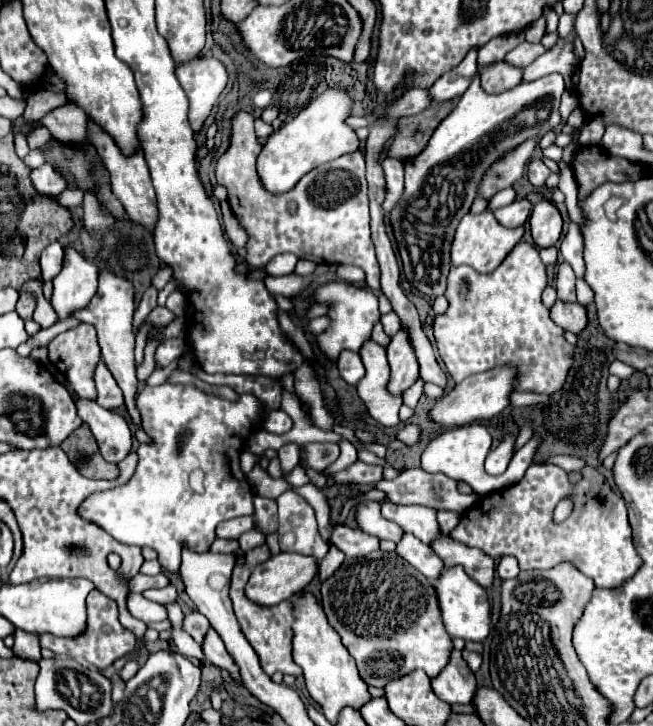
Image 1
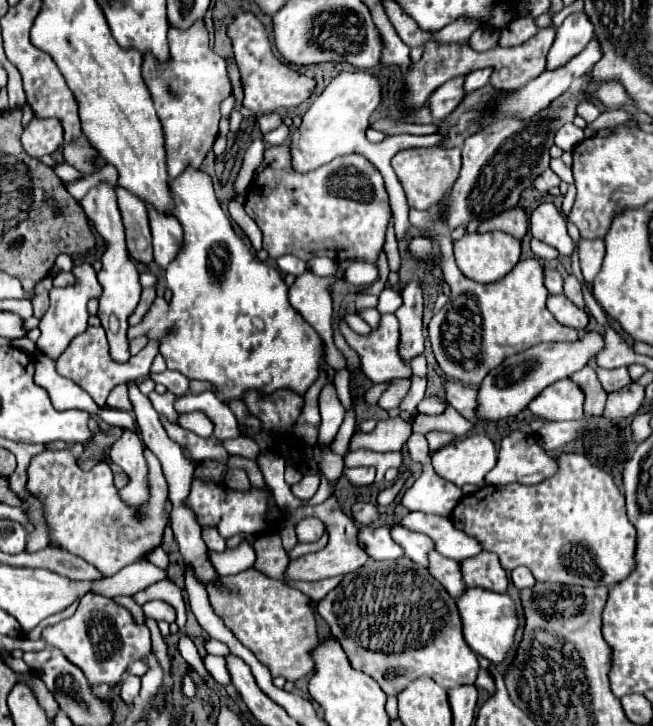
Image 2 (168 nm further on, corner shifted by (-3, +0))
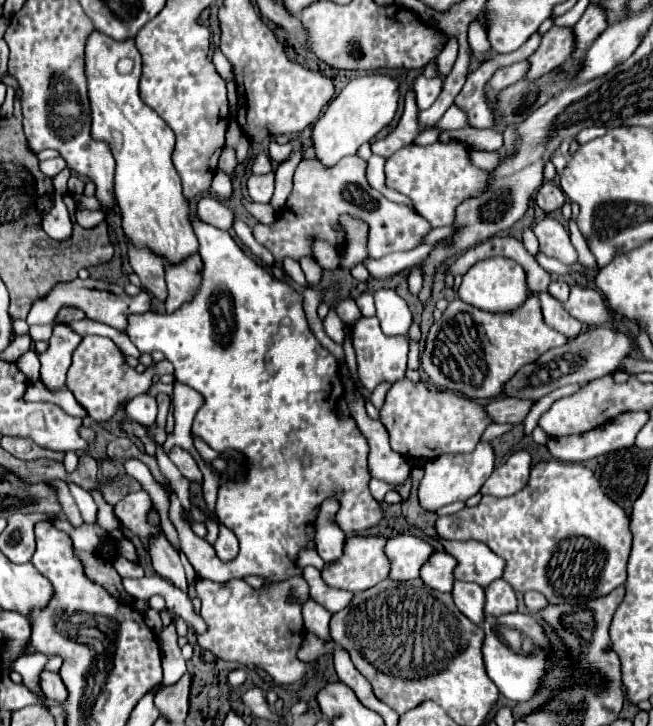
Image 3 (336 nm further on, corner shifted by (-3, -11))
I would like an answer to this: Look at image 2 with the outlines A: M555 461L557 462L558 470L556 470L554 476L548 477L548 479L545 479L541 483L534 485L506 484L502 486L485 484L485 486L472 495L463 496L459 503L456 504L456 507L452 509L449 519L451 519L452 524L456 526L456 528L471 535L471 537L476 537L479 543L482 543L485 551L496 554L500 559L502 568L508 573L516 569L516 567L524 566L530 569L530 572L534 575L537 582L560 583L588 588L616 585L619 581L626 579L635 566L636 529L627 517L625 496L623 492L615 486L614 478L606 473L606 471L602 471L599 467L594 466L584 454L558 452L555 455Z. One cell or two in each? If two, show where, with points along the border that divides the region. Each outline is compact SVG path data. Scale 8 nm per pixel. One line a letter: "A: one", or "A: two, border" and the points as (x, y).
A: one

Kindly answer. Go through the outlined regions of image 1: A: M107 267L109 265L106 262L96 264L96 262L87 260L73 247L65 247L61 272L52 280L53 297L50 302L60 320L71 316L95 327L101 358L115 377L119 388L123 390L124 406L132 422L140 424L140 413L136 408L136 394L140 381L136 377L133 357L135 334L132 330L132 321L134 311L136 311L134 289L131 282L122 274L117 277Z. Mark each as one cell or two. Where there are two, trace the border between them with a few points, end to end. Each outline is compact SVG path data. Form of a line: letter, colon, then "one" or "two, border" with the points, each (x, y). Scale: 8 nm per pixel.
A: two, border (98, 264), (97, 288), (94, 294), (84, 307), (76, 309), (70, 315)

